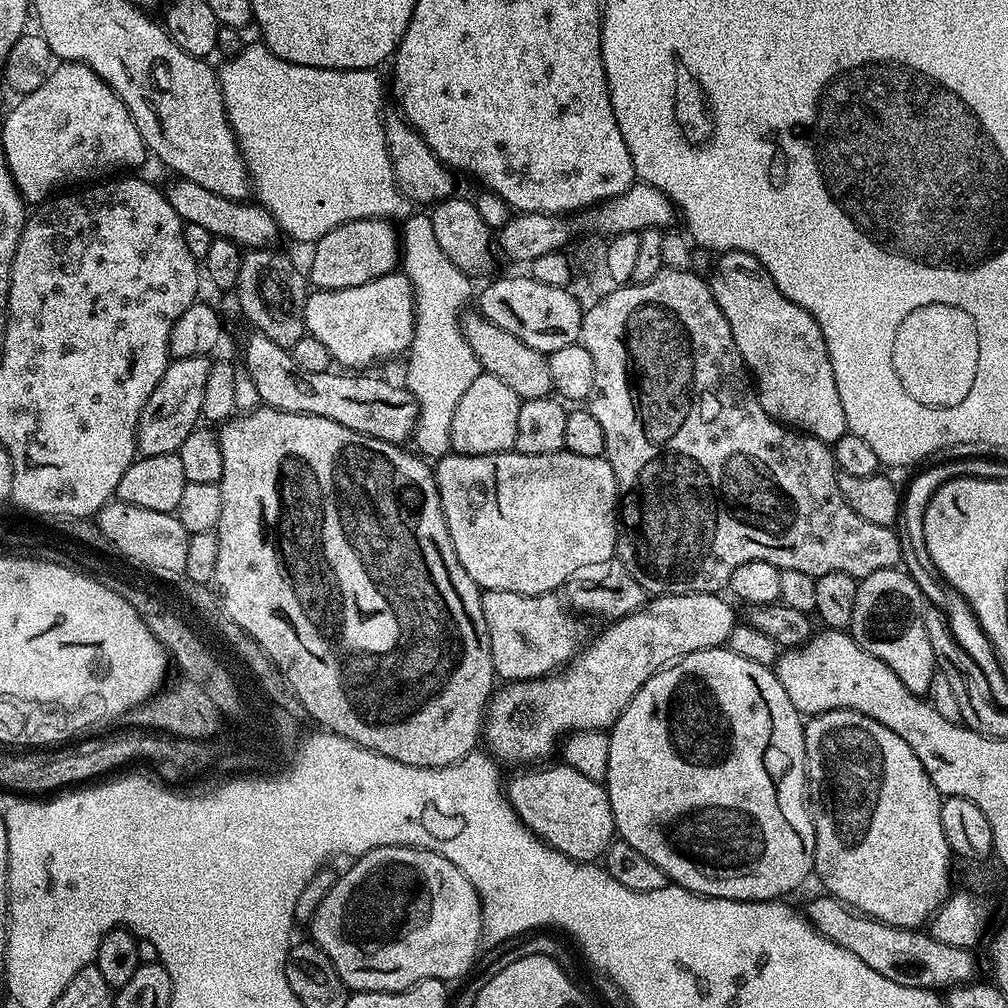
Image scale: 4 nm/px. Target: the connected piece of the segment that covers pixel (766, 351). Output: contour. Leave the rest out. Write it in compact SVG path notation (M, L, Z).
M745 252L723 253L711 270L710 283L714 302L718 302L718 310L722 310L726 322L730 322L734 346L738 346L758 389L762 410L787 427L816 436L823 444L835 446L838 438L842 438L848 431L848 423L846 410L842 410L842 398L838 398L838 386L834 382L828 347L816 319L802 310L802 306L790 302L790 298L786 298L786 294L774 286L774 278L770 278L762 262Z

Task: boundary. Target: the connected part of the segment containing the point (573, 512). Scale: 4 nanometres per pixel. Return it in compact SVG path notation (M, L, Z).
M515 450L482 454L481 456L449 454L441 456L435 461L434 475L436 489L442 502L442 514L446 518L446 526L450 530L450 542L454 542L454 554L458 554L458 562L462 562L462 570L466 570L466 574L470 574L470 578L474 578L474 582L481 590L506 590L527 596L552 594L567 585L574 570L582 570L582 566L591 566L594 562L606 562L616 556L616 537L618 535L616 479L610 462L604 456L582 458L582 454L574 454L567 450L537 456L527 456Z

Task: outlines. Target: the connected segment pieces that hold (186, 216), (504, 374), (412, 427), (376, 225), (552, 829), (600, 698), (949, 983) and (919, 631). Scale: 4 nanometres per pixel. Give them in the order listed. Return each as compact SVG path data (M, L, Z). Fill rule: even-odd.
M172 178L168 188L163 189L163 194L185 224L193 223L202 226L213 238L221 236L239 244L244 250L266 248L277 243L275 241L276 236L278 237L276 220L259 203L222 198L218 194L210 194L210 190L183 178Z
M465 311L461 315L461 324L463 336L469 342L470 350L474 350L483 371L502 378L502 382L506 382L506 386L510 386L510 390L514 390L514 394L518 394L521 400L533 400L553 395L550 366L545 353L526 346L526 342L502 330L502 326L494 326L494 322L480 315L479 311Z
M253 331L252 337L244 344L244 368L250 381L254 382L255 389L260 395L261 405L269 408L277 408L283 412L301 412L307 416L321 416L330 418L330 422L338 422L338 426L346 426L355 432L361 432L363 436L373 436L382 442L403 445L404 439L411 437L416 431L416 419L420 413L418 402L407 388L391 384L388 380L379 380L372 374L349 374L344 370L329 370L310 374L301 372L294 362L289 349L278 346L276 342L270 342L262 333Z
M391 219L355 220L349 224L330 230L320 240L315 241L311 249L312 261L306 267L306 276L313 289L346 290L350 286L362 286L366 282L374 282L374 278L382 278L386 274L397 271L402 260L402 236Z
M552 763L517 771L520 773L509 784L507 781L506 799L524 827L549 848L572 860L599 861L616 836L607 787L601 781L586 778L586 774L578 774L569 764Z
M681 592L649 599L637 612L611 621L607 625L608 629L589 648L587 645L555 674L540 676L537 680L513 680L500 686L504 688L497 687L488 701L482 729L483 743L488 743L487 751L501 765L532 766L547 761L551 757L548 755L555 748L557 751L561 741L573 732L611 729L626 706L630 706L630 698L638 694L640 687L655 672L703 648L719 648L729 643L731 630L737 625L738 617L722 597L715 592Z
M819 894L808 904L806 919L820 935L830 938L842 950L850 950L870 970L898 982L898 986L927 988L929 990L947 990L958 984L971 984L977 979L976 960L966 948L946 946L938 942L927 931L914 928L895 928L881 920L862 916L836 897Z
M899 567L874 570L874 574L863 577L856 585L850 629L850 635L856 639L858 646L862 646L862 650L886 662L886 666L902 678L902 686L910 689L915 696L922 697L929 695L932 679L938 676L934 646L930 646L930 634L926 634L925 607L924 595L907 572Z

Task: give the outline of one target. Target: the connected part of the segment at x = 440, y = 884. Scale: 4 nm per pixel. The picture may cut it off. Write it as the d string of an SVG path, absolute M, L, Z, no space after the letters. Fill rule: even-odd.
M395 844L394 846L382 846L381 848L375 848L374 850L370 850L369 852L365 852L363 856L359 857L355 861L356 864L352 869L349 870L348 873L341 875L335 882L334 886L330 890L330 894L326 894L326 898L322 898L322 902L318 906L318 910L312 915L312 919L310 921L310 927L312 927L312 936L310 936L311 943L316 944L327 954L330 958L332 964L334 964L334 968L336 972L338 972L338 976L342 978L343 984L346 985L349 991L355 992L403 992L408 989L410 986L414 986L418 982L422 982L423 980L443 980L445 982L453 982L452 980L456 980L459 976L464 976L468 971L472 968L472 963L476 960L476 951L479 948L482 948L482 905L480 902L480 896L476 893L476 889L472 887L471 882L466 879L464 876L464 872L462 870L458 870L454 866L454 862L450 862L441 854L441 852L429 852L426 848L409 848L403 844Z

